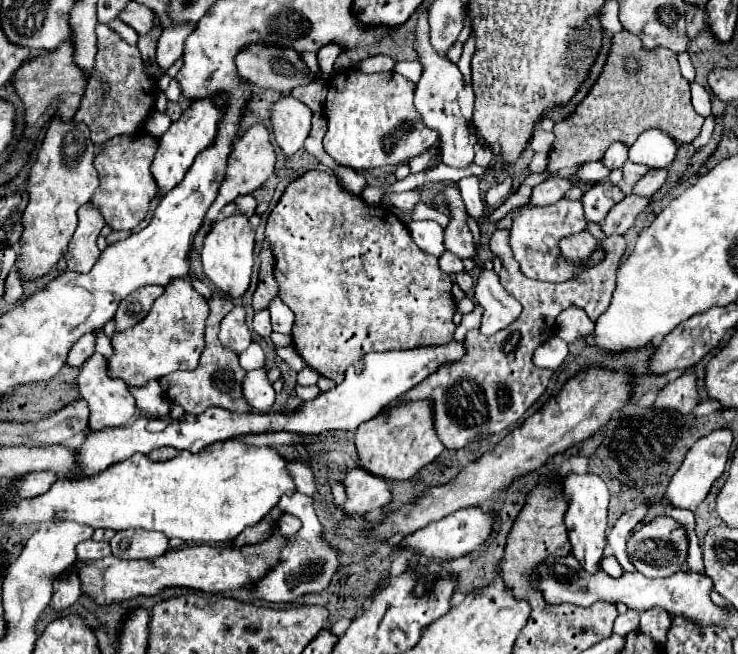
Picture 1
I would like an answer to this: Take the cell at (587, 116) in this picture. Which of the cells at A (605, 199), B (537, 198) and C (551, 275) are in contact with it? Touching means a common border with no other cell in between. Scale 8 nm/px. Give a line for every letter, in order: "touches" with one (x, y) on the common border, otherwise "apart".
A: apart
B: touches (535, 186)
C: touches (517, 208)

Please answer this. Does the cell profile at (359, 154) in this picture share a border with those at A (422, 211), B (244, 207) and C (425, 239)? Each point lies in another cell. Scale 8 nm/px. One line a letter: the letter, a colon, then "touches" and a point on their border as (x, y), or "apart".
A: apart
B: apart
C: apart

